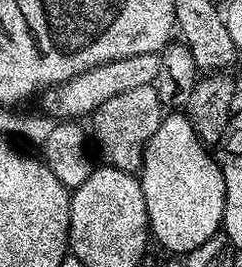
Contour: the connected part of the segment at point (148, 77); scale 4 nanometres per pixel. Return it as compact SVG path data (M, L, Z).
M158 52L137 54L133 58L121 58L120 60L109 62L108 64L100 64L97 68L85 70L80 76L75 76L73 79L65 81L64 84L56 84L54 88L46 89L41 96L41 99L43 99L42 111L46 113L46 115L56 118L90 117L91 113L95 111L95 108L101 106L101 102L109 102L109 98L113 98L113 94L125 94L125 90L134 90L136 86L155 84L162 70L160 57L160 53Z

